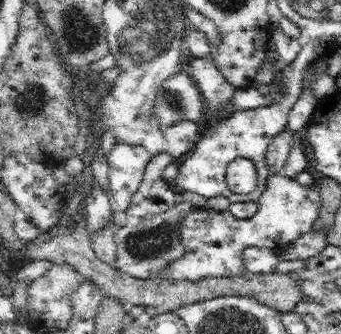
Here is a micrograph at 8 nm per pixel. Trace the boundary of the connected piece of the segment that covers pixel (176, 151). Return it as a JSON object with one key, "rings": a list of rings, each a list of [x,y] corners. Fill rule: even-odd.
{"rings":[[[178,121],[168,125],[164,131],[165,148],[168,155],[180,158],[192,152],[202,132],[202,124],[192,121]]]}

